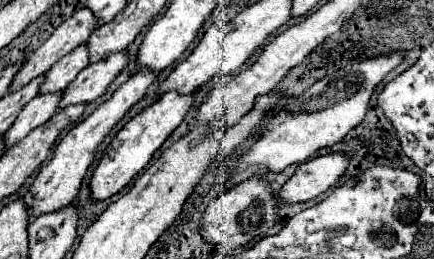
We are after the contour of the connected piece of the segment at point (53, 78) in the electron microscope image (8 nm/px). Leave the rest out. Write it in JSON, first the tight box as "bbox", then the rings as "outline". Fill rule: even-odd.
{"bbox":[40,43,90,93],"outline":[[[88,43],[78,45],[78,49],[74,49],[74,53],[62,57],[62,61],[58,61],[58,65],[54,65],[54,69],[50,69],[46,73],[46,81],[40,89],[40,93],[50,93],[50,91],[60,91],[66,89],[76,75],[88,67],[90,59],[88,59]]]}

